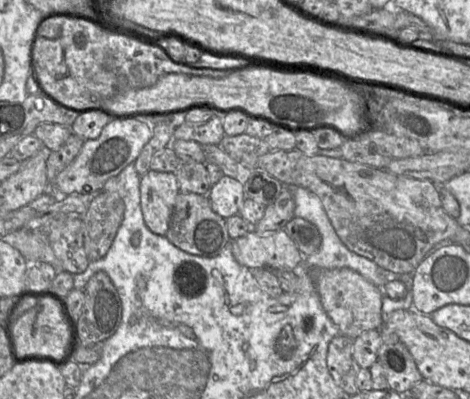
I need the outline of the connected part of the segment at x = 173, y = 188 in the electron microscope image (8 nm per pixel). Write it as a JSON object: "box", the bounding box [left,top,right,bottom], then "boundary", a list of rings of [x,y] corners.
{"box":[140,170,179,236],"boundary":[[[149,170],[140,178],[140,205],[148,229],[165,236],[179,194],[174,173]]]}

